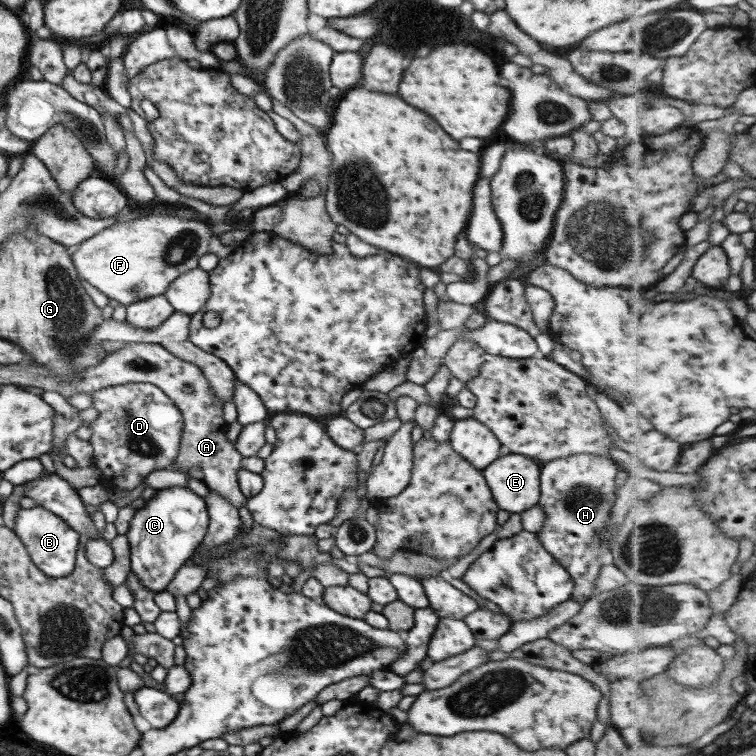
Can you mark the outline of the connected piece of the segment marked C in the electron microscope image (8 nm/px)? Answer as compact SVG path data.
M189 487L160 489L140 509L136 509L130 522L128 538L131 572L154 594L167 590L176 572L184 565L204 541L209 527L209 514L205 499Z

